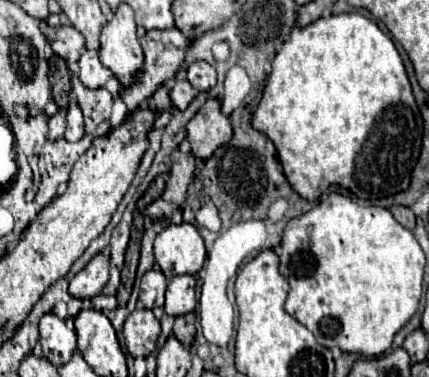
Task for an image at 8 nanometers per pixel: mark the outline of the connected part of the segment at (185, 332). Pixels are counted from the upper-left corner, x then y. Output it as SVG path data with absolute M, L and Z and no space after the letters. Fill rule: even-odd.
M185 314L185 316L177 316L175 324L173 324L173 336L185 346L189 348L195 336L195 314Z

